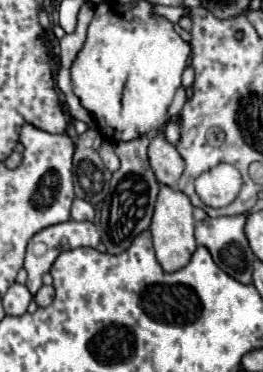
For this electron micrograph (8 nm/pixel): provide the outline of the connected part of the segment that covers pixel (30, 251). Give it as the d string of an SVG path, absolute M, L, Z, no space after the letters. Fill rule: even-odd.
M65 221L59 225L51 225L39 231L27 245L25 269L29 273L27 287L35 295L39 291L41 277L51 269L55 257L59 253L75 249L75 247L97 247L99 231L91 221Z

